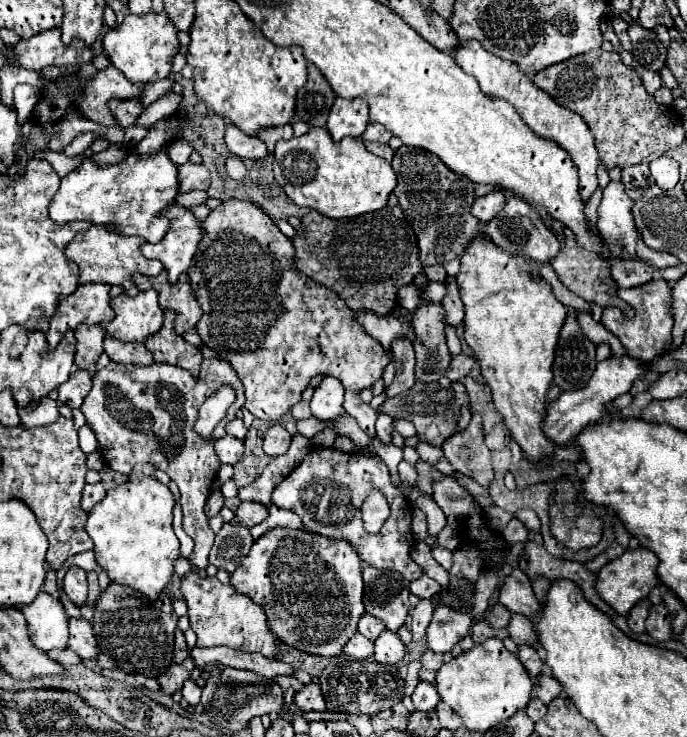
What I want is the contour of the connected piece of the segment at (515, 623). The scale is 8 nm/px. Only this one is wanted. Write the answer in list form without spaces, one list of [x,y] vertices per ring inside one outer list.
[[[511,612],[511,622],[507,626],[507,630],[511,632],[511,638],[517,642],[517,644],[533,644],[537,640],[535,636],[535,628],[531,624],[531,620],[523,614],[515,614]]]

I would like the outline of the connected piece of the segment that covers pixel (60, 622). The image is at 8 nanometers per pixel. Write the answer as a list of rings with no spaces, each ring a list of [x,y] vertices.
[[[39,592],[33,604],[25,604],[21,612],[27,620],[29,636],[37,648],[49,650],[67,646],[67,614],[57,598],[47,592]]]

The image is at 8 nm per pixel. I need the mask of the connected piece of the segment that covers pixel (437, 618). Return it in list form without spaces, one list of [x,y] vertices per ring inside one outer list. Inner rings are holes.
[[[437,606],[431,618],[431,624],[427,626],[427,646],[433,652],[447,654],[451,648],[469,632],[471,628],[471,616],[467,612],[457,612],[447,606]]]

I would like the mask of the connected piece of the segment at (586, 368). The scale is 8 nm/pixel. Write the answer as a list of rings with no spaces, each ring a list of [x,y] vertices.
[[[571,312],[561,330],[553,364],[553,382],[563,392],[584,388],[588,384],[597,364],[596,348],[597,345],[581,332],[575,314]]]

